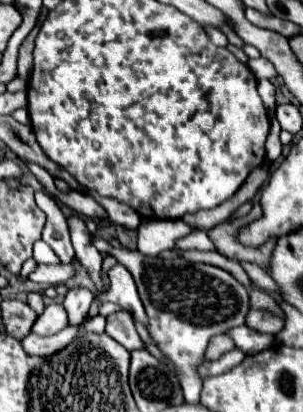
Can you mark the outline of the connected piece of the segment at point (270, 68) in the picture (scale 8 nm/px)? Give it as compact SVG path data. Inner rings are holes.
M257 58L257 60L249 60L247 62L247 66L253 70L253 74L261 80L261 78L267 78L267 80L271 80L271 78L275 78L277 76L277 72L275 72L275 66L267 60L267 58Z

